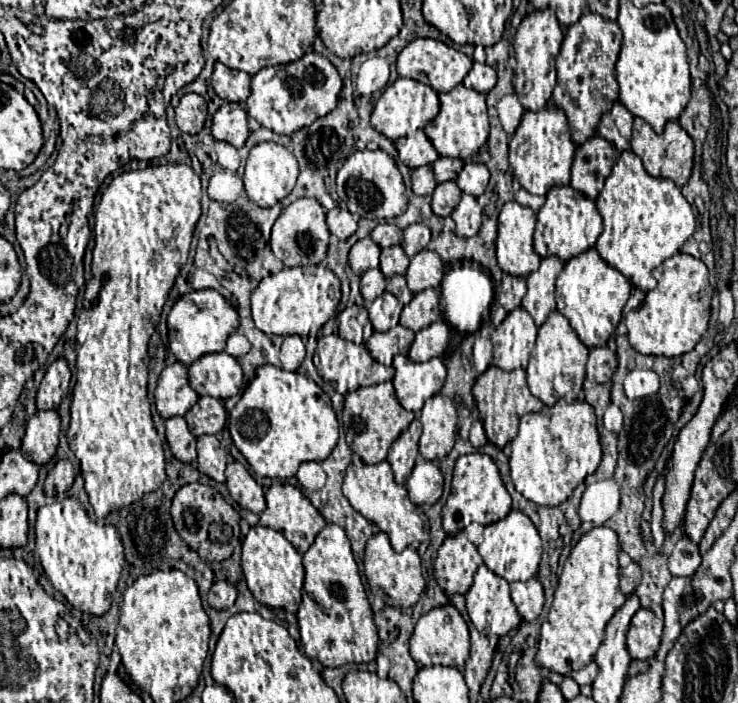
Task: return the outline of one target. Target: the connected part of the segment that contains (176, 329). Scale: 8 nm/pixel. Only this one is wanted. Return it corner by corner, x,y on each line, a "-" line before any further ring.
192,290
178,298
168,314
168,340
170,350
178,362
190,366
204,354
222,352
228,336
238,328
238,312
216,290

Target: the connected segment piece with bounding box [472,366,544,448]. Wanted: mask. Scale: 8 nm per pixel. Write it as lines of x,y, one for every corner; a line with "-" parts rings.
488,366
488,370
478,376
478,380
472,388
472,394
478,404
486,436
498,448
504,448
518,434
518,422
526,412
540,412
544,408
544,404
536,396
530,394
524,368
516,368
516,370
508,372
508,370
496,368
496,366

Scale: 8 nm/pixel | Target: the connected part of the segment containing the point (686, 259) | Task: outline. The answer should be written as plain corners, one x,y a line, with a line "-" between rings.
674,254
672,258
664,260
654,272
654,278
658,280
656,288
650,290
644,298
644,302
636,308
630,310
624,318
626,328
628,328
628,340
632,344
634,350
638,350
640,354
652,354
652,356
682,356
686,352
690,352
700,338
704,336
706,328
710,320
711,311
711,294
712,288
708,282
708,268
702,260
690,256
690,254

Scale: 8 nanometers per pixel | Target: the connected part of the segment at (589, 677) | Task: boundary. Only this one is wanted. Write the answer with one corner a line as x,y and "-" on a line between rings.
590,662
590,664
584,666
582,670
578,670
576,674
568,674
568,676
572,676
572,678
582,686
582,684
592,684
596,674
598,674
598,664
596,664
596,662

